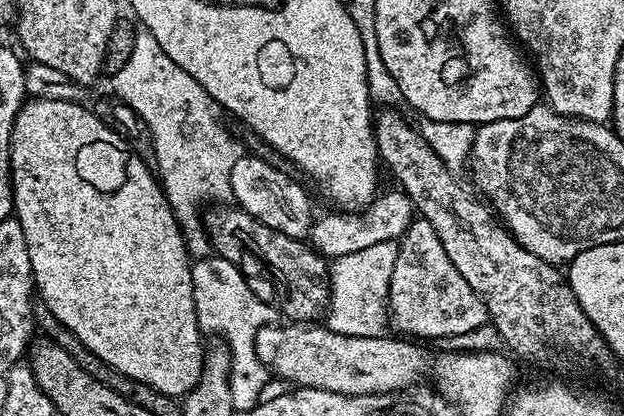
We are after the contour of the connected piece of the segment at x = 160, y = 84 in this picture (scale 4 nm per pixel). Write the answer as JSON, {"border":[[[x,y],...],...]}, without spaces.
{"border":[[[136,31],[133,54],[129,54],[129,62],[125,62],[125,66],[121,66],[121,70],[117,70],[117,74],[110,77],[109,83],[115,87],[114,95],[124,100],[143,119],[145,126],[149,126],[155,147],[153,164],[157,169],[157,179],[162,184],[169,206],[177,218],[179,228],[183,231],[183,240],[187,243],[188,253],[195,258],[205,255],[206,252],[210,253],[211,241],[201,219],[201,212],[199,216],[199,207],[207,203],[207,205],[223,206],[232,199],[233,166],[243,157],[245,148],[235,141],[234,134],[219,121],[221,109],[215,103],[214,97],[207,93],[201,82],[197,82],[197,78],[185,74],[185,70],[181,70],[181,66],[177,66],[177,62],[173,62],[173,58],[165,54],[165,50],[161,50],[157,38],[153,38],[151,32]]]}

